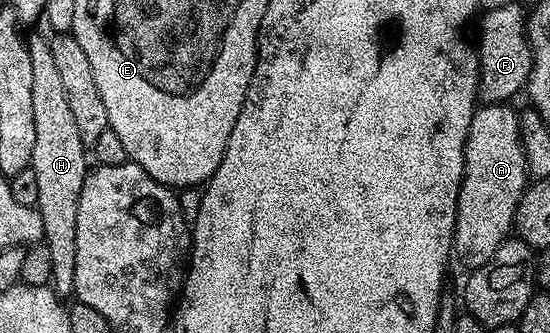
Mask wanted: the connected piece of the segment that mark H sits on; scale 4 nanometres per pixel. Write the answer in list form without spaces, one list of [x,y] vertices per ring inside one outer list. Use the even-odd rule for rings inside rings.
[[[29,34],[26,40],[32,64],[32,117],[35,118],[36,142],[31,167],[36,174],[36,185],[39,186],[37,209],[44,221],[44,246],[49,249],[52,260],[53,277],[50,283],[55,294],[66,299],[74,292],[77,206],[88,174],[88,153],[86,144],[77,132],[61,76],[53,63],[47,34]]]

